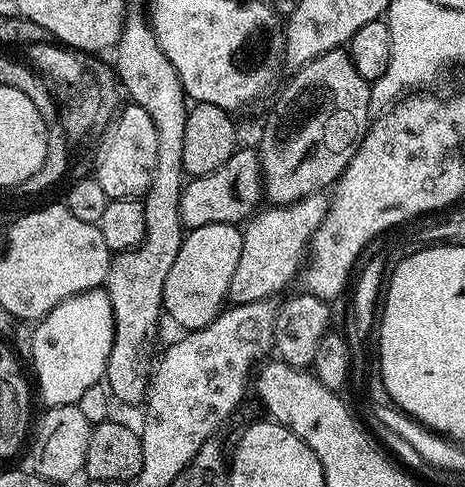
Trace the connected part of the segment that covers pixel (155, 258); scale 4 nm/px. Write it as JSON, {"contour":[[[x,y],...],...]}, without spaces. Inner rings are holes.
{"contour":[[[127,16],[123,27],[122,36],[118,38],[116,46],[118,52],[118,65],[116,72],[121,88],[130,96],[133,104],[144,107],[152,123],[156,123],[156,167],[152,175],[152,183],[148,187],[142,201],[144,207],[144,225],[146,234],[142,242],[132,250],[125,253],[113,254],[110,269],[106,272],[104,288],[110,296],[112,315],[114,316],[114,342],[112,351],[108,355],[106,364],[105,381],[110,384],[115,398],[122,401],[141,402],[145,398],[152,376],[152,357],[150,361],[150,344],[154,341],[154,332],[158,329],[158,320],[164,317],[164,298],[166,296],[166,280],[168,271],[172,271],[172,263],[176,263],[176,255],[180,255],[180,247],[184,236],[182,224],[182,190],[184,188],[184,123],[188,112],[188,98],[182,90],[180,75],[176,75],[176,67],[164,55],[160,43],[150,28],[147,20],[142,16]]]}

